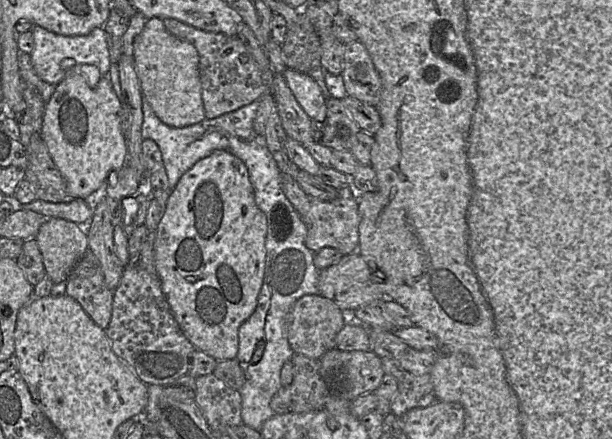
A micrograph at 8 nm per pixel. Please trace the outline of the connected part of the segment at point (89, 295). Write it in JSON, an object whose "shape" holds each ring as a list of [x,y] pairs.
{"shape":[[[90,249],[67,278],[65,294],[75,299],[103,330],[108,328],[114,291],[107,287],[100,261]]]}

